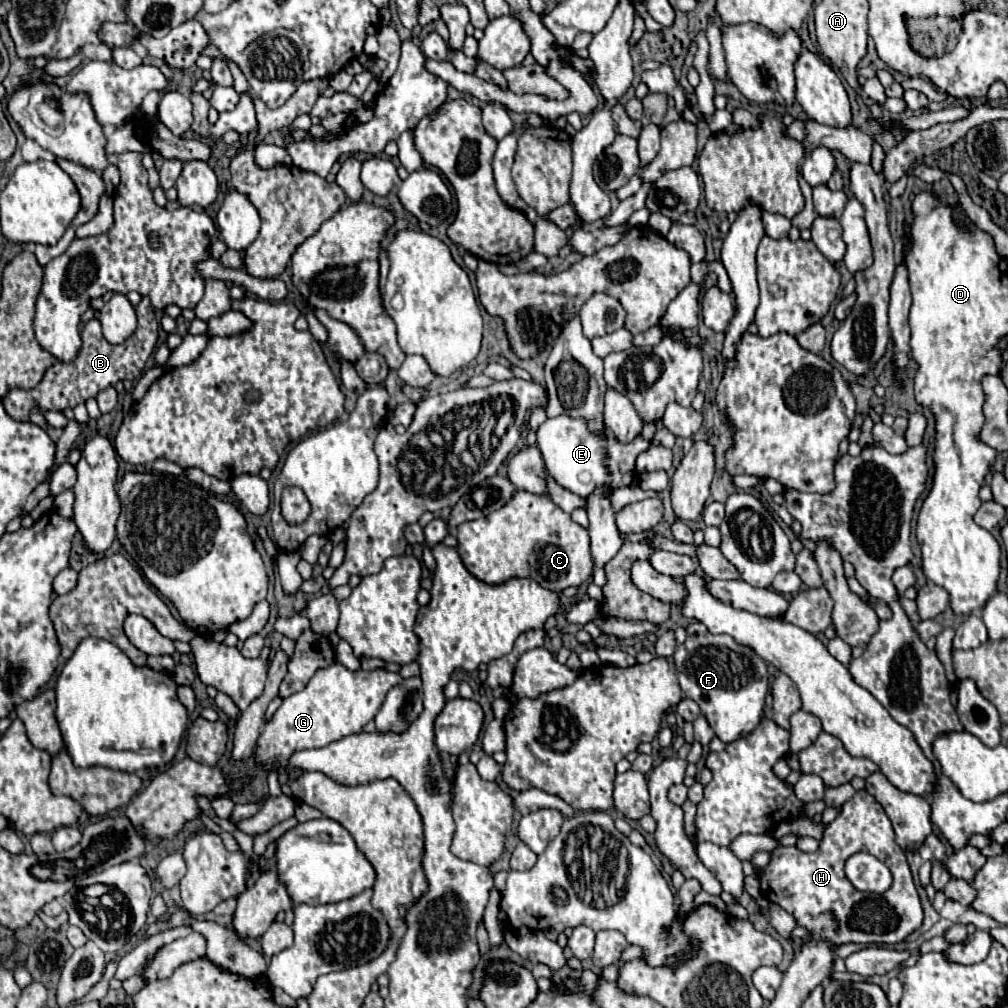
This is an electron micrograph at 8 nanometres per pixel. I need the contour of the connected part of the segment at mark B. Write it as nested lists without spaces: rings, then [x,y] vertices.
[[[142,297],[142,301],[135,307],[138,320],[136,331],[120,345],[112,345],[102,337],[100,321],[92,319],[82,327],[82,347],[74,361],[60,363],[62,367],[52,367],[46,371],[44,379],[34,389],[12,389],[4,399],[2,405],[8,411],[10,417],[16,417],[18,421],[28,421],[30,407],[38,405],[40,411],[54,409],[64,411],[64,407],[76,407],[78,403],[84,403],[88,397],[96,397],[98,391],[116,385],[124,379],[140,379],[148,357],[152,355],[156,341],[158,341],[158,321],[150,303],[150,297]]]

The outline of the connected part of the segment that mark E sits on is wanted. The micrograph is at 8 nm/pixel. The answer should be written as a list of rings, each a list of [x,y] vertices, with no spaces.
[[[558,415],[546,419],[538,427],[538,449],[554,481],[574,495],[586,499],[598,487],[616,491],[620,487],[630,487],[636,483],[640,477],[636,471],[636,457],[650,449],[650,441],[638,435],[634,441],[622,443],[610,433],[592,433],[588,429],[588,421],[582,417],[574,419],[568,415]]]

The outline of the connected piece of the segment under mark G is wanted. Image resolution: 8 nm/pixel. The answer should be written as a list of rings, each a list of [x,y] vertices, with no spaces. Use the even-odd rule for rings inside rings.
[[[332,663],[326,669],[318,669],[308,685],[292,697],[286,697],[274,717],[262,727],[256,743],[256,761],[266,769],[272,765],[282,765],[288,769],[288,757],[294,751],[326,747],[340,737],[360,733],[362,727],[372,721],[382,707],[386,693],[400,681],[402,677],[388,669],[350,671],[342,663]]]

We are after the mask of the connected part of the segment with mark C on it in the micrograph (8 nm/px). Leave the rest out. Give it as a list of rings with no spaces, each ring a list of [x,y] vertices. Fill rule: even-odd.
[[[518,491],[504,509],[458,525],[458,553],[466,569],[490,585],[514,577],[534,579],[538,585],[562,593],[566,587],[580,587],[592,575],[588,531],[576,525],[550,497]]]

